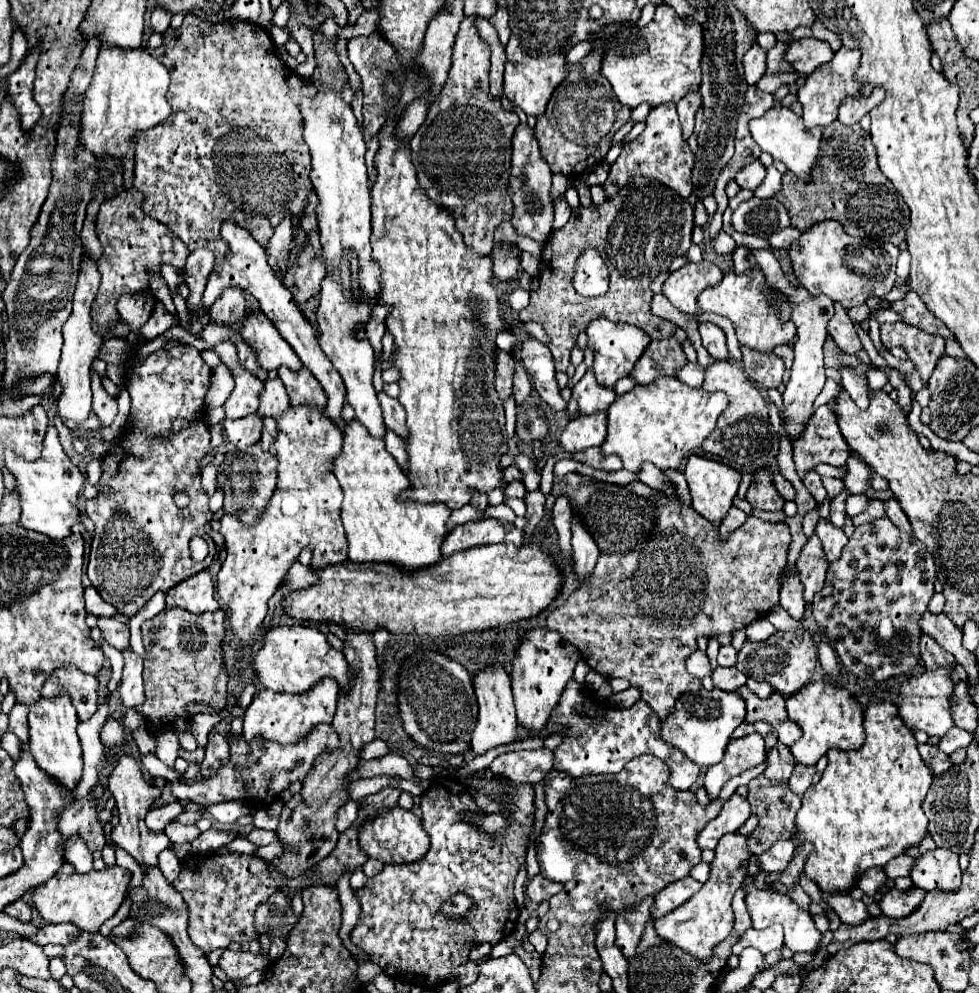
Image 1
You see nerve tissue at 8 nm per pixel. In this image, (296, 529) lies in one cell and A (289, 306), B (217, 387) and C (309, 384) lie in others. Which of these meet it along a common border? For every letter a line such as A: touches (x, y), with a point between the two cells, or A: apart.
A: touches (331, 421)
B: apart
C: touches (308, 407)

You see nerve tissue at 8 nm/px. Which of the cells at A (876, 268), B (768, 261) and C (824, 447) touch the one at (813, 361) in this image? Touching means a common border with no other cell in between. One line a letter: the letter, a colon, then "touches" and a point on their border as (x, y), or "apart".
A: touches (823, 296)
B: touches (801, 301)
C: touches (804, 426)

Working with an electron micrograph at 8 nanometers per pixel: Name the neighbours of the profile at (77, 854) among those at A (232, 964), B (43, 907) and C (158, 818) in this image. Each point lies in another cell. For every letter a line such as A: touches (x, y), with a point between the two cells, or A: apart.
A: apart
B: touches (76, 870)
C: apart

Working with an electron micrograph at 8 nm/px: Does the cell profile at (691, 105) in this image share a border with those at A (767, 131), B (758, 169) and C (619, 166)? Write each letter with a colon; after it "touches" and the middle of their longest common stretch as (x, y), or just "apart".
A: apart
B: apart
C: touches (680, 122)

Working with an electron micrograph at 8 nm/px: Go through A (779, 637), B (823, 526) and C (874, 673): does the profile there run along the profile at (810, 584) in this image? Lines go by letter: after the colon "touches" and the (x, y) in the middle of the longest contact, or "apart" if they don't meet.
A: apart
B: touches (821, 548)
C: touches (823, 587)

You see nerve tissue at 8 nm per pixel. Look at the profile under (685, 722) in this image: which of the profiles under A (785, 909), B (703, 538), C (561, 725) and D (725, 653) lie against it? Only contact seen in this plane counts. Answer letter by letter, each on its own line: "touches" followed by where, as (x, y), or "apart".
A: apart
B: touches (675, 701)
C: touches (675, 748)
D: apart

